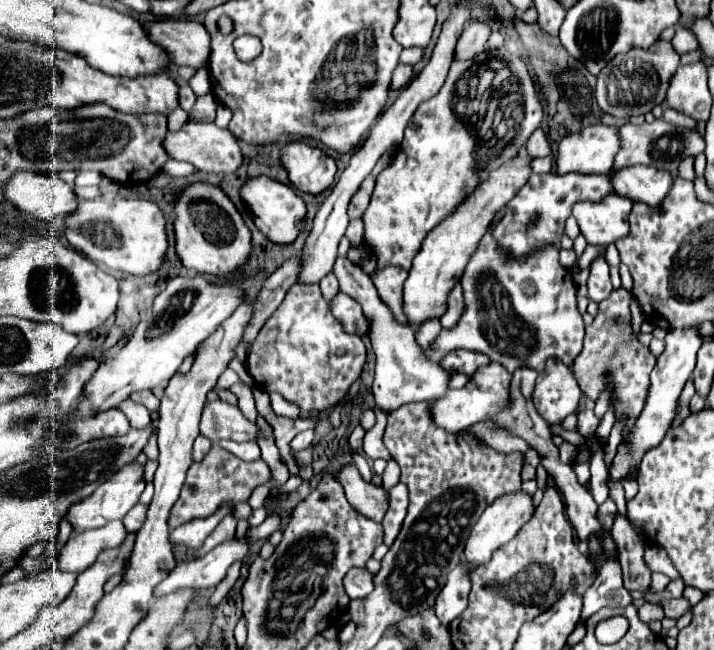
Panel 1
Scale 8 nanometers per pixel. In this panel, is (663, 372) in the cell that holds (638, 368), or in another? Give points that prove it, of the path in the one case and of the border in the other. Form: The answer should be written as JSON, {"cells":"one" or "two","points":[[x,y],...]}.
{"cells":"two","points":[[623,438],[631,430],[632,423],[635,423],[640,411],[643,411],[650,384],[650,373],[655,367],[656,357]]}

